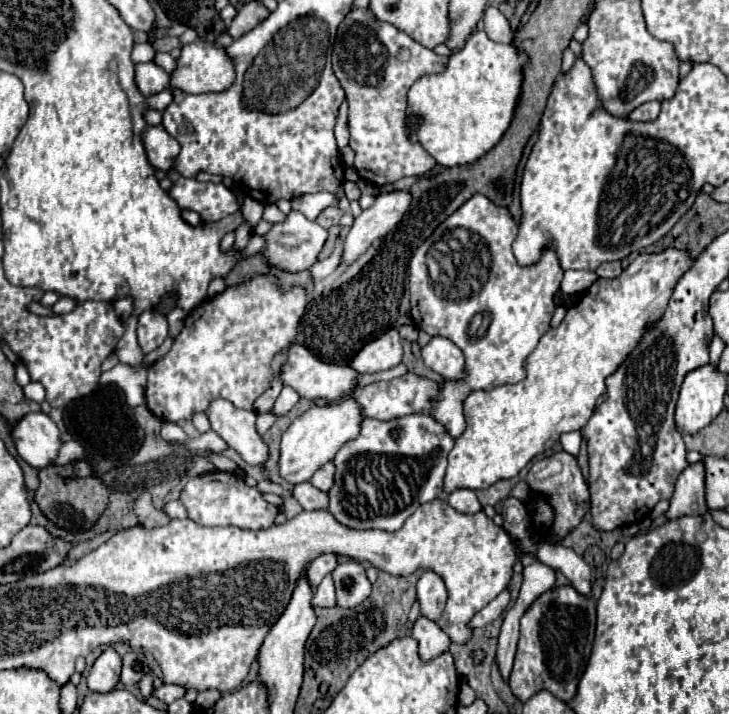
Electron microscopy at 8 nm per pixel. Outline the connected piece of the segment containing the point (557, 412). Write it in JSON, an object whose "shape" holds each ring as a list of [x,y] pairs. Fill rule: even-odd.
{"shape":[[[668,248],[668,250],[660,252],[660,254],[640,254],[628,268],[624,268],[624,272],[622,272],[620,276],[610,278],[610,280],[600,278],[596,284],[592,284],[592,286],[588,288],[588,292],[584,294],[584,298],[582,298],[574,308],[570,308],[570,310],[566,312],[566,318],[562,320],[562,324],[560,324],[558,328],[550,328],[550,330],[542,336],[542,340],[540,340],[540,344],[536,346],[536,350],[526,358],[526,378],[524,378],[524,380],[520,380],[518,384],[504,384],[504,386],[498,386],[498,388],[494,388],[494,390],[490,390],[490,392],[478,390],[478,392],[470,394],[470,396],[466,398],[466,402],[464,402],[466,430],[464,430],[462,436],[454,438],[454,448],[452,448],[450,454],[448,454],[448,470],[446,470],[446,476],[444,476],[444,494],[450,494],[450,492],[454,492],[454,490],[458,490],[458,488],[482,490],[482,488],[488,488],[488,486],[496,484],[498,480],[514,478],[536,454],[542,454],[542,452],[550,450],[552,444],[558,442],[558,438],[560,438],[562,432],[582,430],[582,426],[588,422],[588,418],[590,418],[592,412],[594,412],[596,400],[606,392],[606,384],[604,384],[606,376],[610,376],[610,374],[624,362],[626,354],[630,354],[630,350],[634,348],[634,342],[638,342],[638,338],[642,338],[642,330],[646,328],[646,322],[650,322],[650,318],[654,318],[654,314],[658,314],[658,310],[666,310],[666,302],[670,300],[670,294],[672,294],[672,290],[674,290],[674,282],[678,282],[678,278],[690,268],[690,262],[692,262],[692,260],[688,258],[688,254],[682,252],[682,250],[676,250],[676,248]]]}

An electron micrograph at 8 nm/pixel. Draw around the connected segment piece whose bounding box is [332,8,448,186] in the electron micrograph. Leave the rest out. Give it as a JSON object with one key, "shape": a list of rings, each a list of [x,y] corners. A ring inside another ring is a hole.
{"shape":[[[352,8],[340,22],[332,66],[348,96],[350,146],[356,152],[354,168],[364,182],[372,186],[394,184],[404,176],[426,176],[436,166],[422,146],[406,138],[406,94],[418,78],[438,74],[446,64],[448,56],[438,56],[388,22],[380,22],[368,8]]]}

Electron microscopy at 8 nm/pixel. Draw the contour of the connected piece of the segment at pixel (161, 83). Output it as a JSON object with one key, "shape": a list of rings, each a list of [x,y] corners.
{"shape":[[[146,62],[146,64],[136,64],[136,86],[140,90],[140,94],[144,98],[158,94],[162,90],[166,90],[170,78],[168,72],[164,72],[160,66],[156,66],[154,62]]]}

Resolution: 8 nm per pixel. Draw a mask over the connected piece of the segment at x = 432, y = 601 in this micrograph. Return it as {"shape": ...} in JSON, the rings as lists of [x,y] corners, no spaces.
{"shape":[[[426,570],[418,580],[420,616],[436,622],[444,612],[446,598],[448,598],[448,592],[444,586],[444,580],[434,570]]]}

